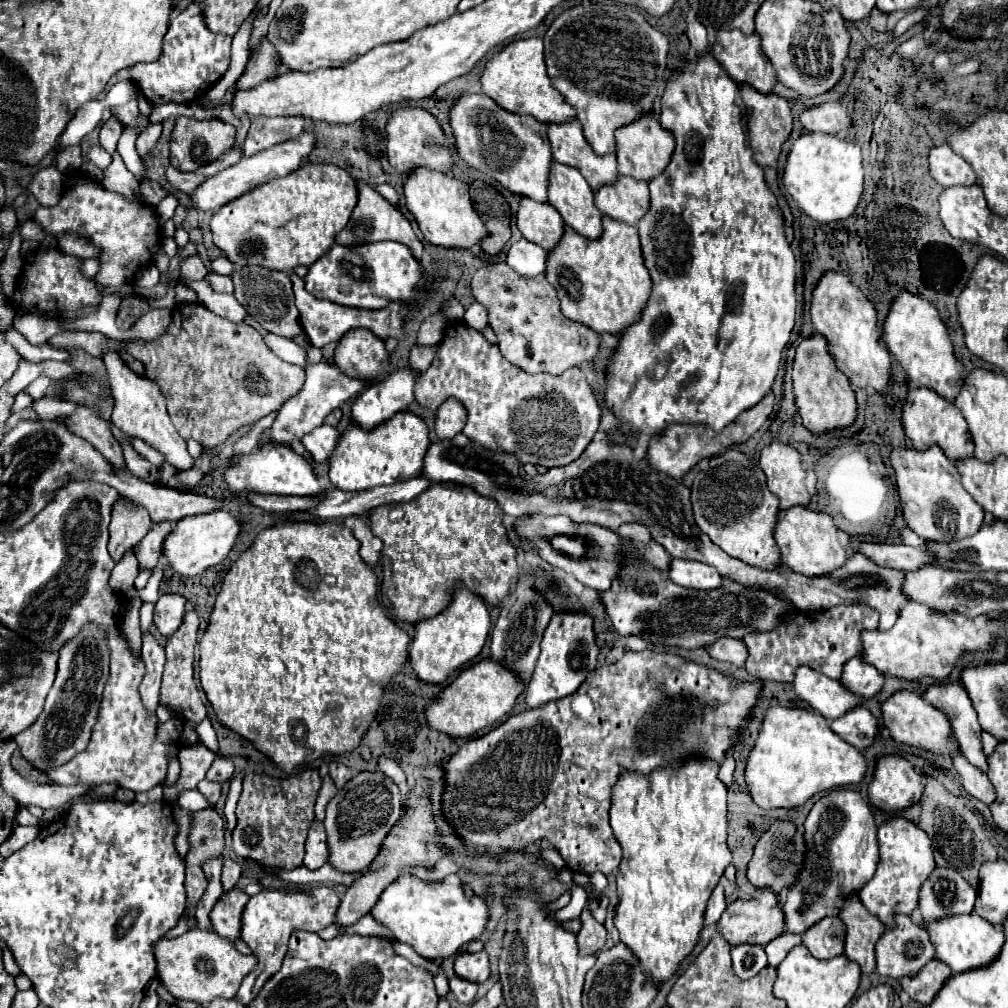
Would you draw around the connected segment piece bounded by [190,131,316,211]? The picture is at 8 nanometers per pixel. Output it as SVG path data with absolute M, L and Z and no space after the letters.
M304 131L294 141L284 141L282 145L272 145L272 147L268 147L268 149L264 149L264 151L252 155L252 157L242 157L236 165L216 173L214 177L208 177L204 183L200 183L200 187L196 187L196 191L190 195L190 199L194 203L194 209L216 211L222 205L226 205L228 201L244 195L246 191L250 191L254 187L260 187L260 185L264 185L272 179L286 177L286 175L294 173L302 165L302 161L310 155L314 145L316 145L316 133Z

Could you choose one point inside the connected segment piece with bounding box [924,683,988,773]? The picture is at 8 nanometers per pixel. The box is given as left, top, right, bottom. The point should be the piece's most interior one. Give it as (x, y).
(952, 699)

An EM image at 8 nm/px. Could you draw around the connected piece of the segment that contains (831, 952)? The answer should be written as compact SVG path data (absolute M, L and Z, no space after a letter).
M826 917L802 933L804 945L816 959L832 959L844 953L846 927L840 917Z

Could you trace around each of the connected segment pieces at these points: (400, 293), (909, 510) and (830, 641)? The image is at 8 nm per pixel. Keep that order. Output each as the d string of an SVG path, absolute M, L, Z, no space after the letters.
M392 241L364 243L364 245L332 245L316 263L308 267L304 277L304 289L316 299L326 299L338 305L358 309L382 309L390 301L408 303L420 295L418 287L426 281L420 263L412 257L406 245Z
M912 447L896 449L892 451L890 461L896 473L904 521L924 541L952 543L974 535L982 527L984 509L962 487L956 465L940 451L940 447L930 447L926 451L916 451Z
M866 603L836 605L812 615L796 609L796 613L788 613L788 617L784 617L784 621L780 621L772 631L756 631L742 637L742 643L748 649L744 669L758 681L792 683L800 665L806 665L830 679L840 679L844 663L862 653L860 633L872 629L878 629L878 613Z

